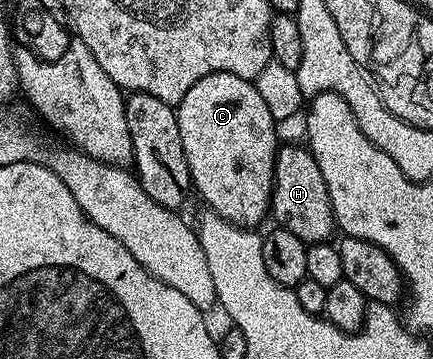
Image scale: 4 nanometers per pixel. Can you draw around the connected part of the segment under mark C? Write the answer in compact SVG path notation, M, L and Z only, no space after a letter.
M212 73L208 77L200 77L200 81L196 81L196 85L192 85L192 89L188 89L188 93L184 93L184 97L176 104L178 113L178 124L180 125L180 141L184 145L184 166L190 170L190 179L194 182L194 187L198 190L200 198L206 202L205 206L209 210L214 211L220 218L234 223L237 227L249 227L251 229L257 228L258 222L262 218L271 214L270 198L274 192L274 162L278 156L278 149L280 140L278 140L278 131L276 120L272 113L268 111L268 106L265 105L264 100L260 97L255 84L249 79L241 79L232 73Z

